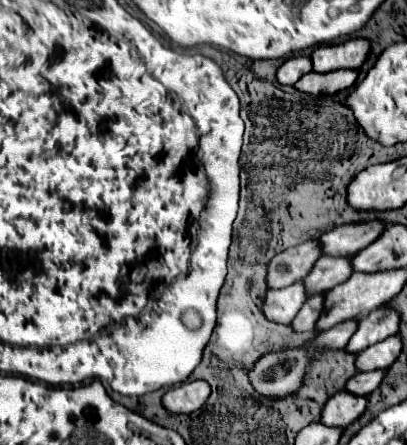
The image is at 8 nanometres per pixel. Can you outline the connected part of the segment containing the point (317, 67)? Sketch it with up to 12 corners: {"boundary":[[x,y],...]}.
{"boundary":[[367,39],[323,45],[311,53],[313,71],[359,69]]}

